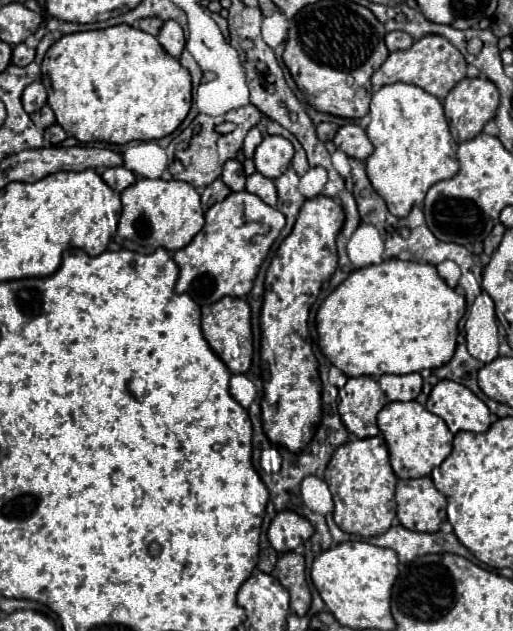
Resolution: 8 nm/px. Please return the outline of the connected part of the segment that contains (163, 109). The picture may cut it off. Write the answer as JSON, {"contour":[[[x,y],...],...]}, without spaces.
{"contour":[[[113,25],[97,31],[81,31],[63,35],[45,53],[43,85],[49,93],[49,105],[57,123],[81,143],[113,143],[125,145],[129,141],[153,141],[171,135],[187,117],[191,109],[191,75],[189,71],[165,49],[161,43],[131,25]]]}

